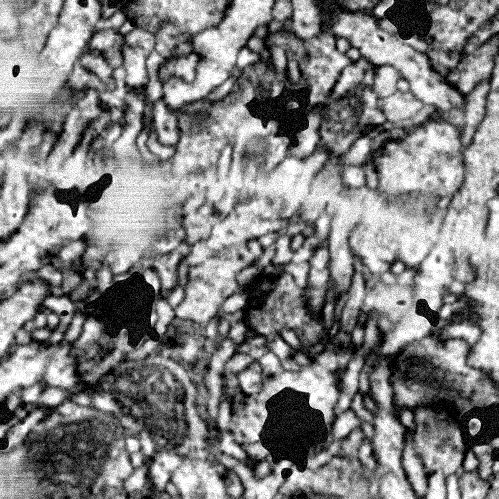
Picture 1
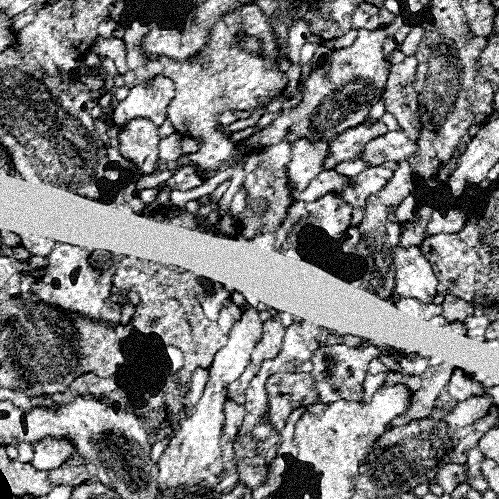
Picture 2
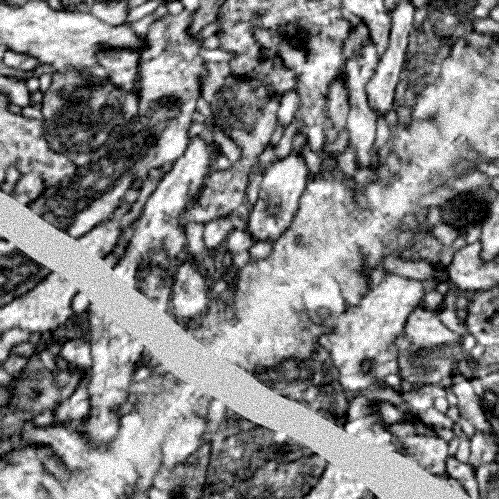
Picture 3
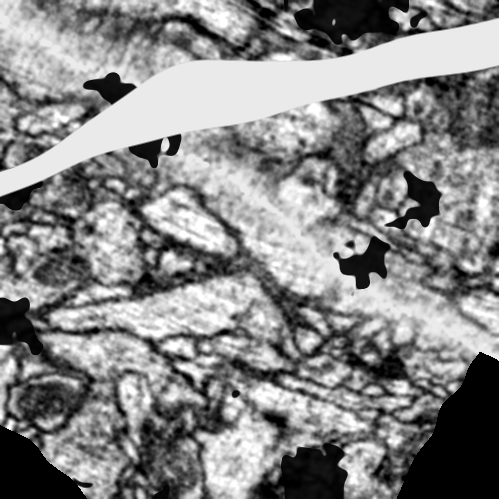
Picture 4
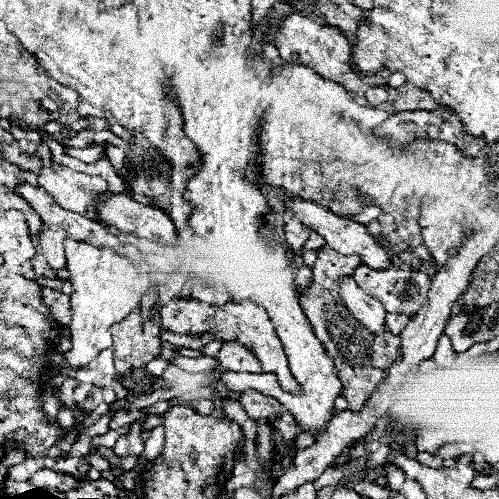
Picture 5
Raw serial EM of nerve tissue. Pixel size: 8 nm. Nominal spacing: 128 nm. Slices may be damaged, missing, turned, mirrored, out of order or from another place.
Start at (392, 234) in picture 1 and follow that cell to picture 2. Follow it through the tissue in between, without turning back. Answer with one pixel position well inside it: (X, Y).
(221, 79)

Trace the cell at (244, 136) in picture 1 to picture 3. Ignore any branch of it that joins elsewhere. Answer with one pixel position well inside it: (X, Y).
(278, 199)

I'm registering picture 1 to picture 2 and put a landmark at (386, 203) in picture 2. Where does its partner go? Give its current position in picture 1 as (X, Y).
(258, 75)

